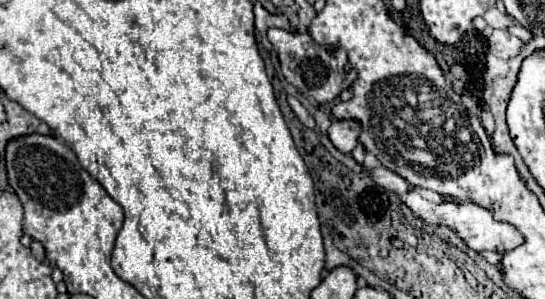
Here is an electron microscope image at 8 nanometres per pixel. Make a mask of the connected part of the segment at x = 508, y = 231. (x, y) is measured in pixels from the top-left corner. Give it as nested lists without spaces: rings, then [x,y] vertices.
[[[410,190],[406,192],[406,200],[404,204],[412,210],[412,214],[416,218],[420,218],[426,224],[432,226],[448,226],[450,230],[454,230],[462,242],[480,252],[480,250],[494,250],[494,252],[502,252],[502,248],[516,248],[518,244],[522,244],[522,236],[518,236],[516,228],[510,228],[510,224],[502,224],[496,222],[490,212],[486,212],[486,208],[478,208],[476,204],[470,202],[430,202],[426,198],[422,198],[422,194],[418,190]]]

